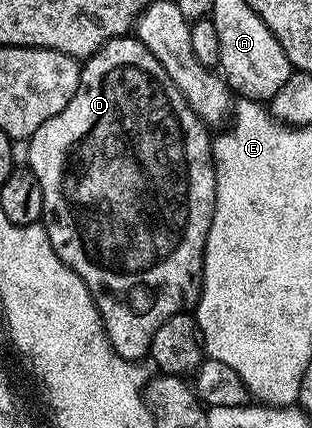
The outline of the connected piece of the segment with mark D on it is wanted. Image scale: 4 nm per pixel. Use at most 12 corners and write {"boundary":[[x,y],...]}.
{"boundary":[[133,35],[28,141],[115,350],[202,295],[212,140]]}

